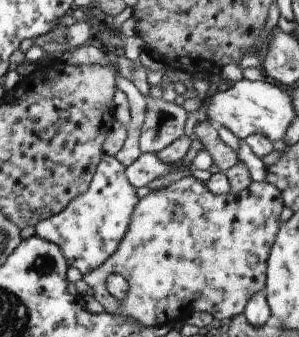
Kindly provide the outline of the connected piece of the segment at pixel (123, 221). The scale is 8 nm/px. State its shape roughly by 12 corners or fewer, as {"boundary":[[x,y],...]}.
{"boundary":[[105,153],[89,189],[35,235],[86,276],[120,249],[140,201]]}

